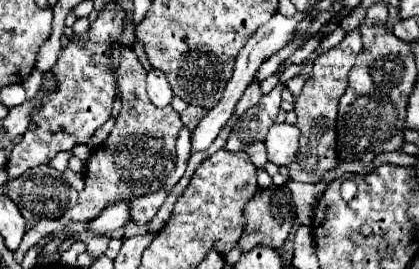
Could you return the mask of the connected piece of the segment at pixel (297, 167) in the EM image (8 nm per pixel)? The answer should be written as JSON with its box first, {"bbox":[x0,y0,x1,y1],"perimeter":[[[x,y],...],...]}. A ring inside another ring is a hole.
{"bbox":[288,27,362,183],"perimeter":[[[360,27],[346,33],[342,43],[328,49],[314,61],[312,77],[306,81],[302,93],[298,95],[294,103],[294,111],[298,115],[296,127],[300,129],[300,149],[294,157],[294,161],[288,165],[290,179],[302,181],[302,183],[318,183],[320,175],[328,169],[338,167],[336,165],[336,111],[338,111],[338,99],[342,97],[348,81],[348,73],[354,65],[356,55],[362,49],[362,35]]]}

